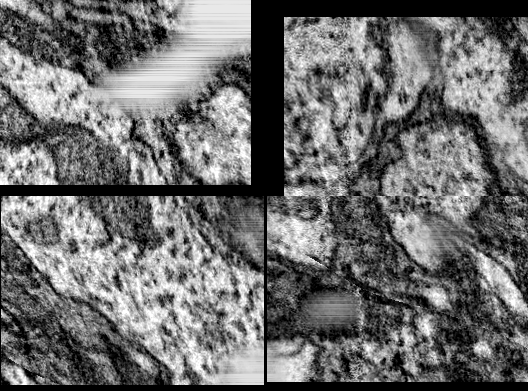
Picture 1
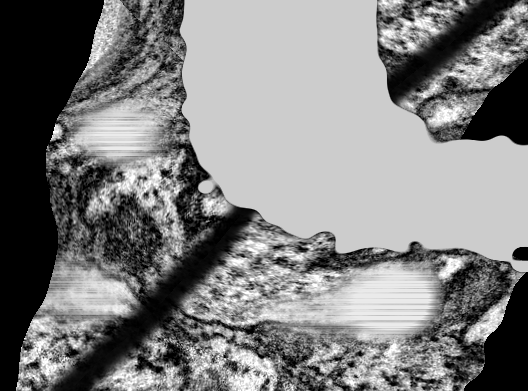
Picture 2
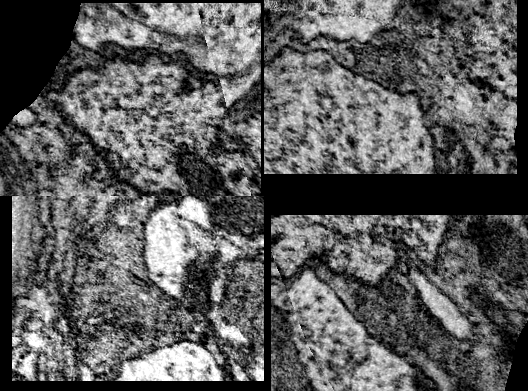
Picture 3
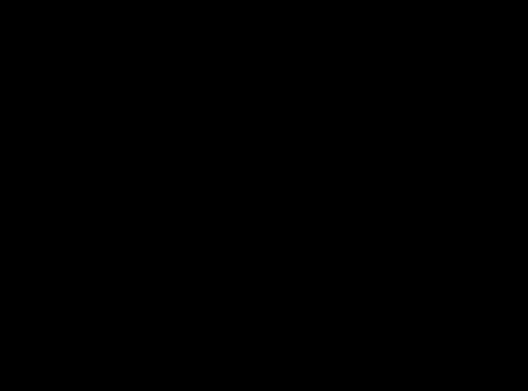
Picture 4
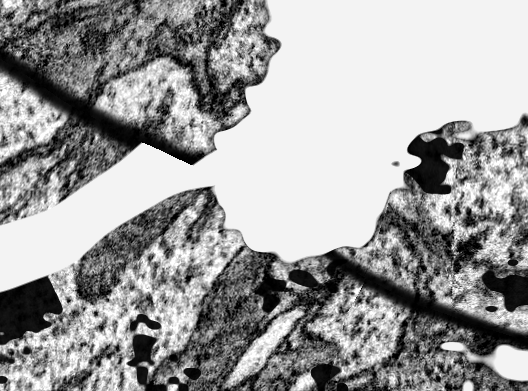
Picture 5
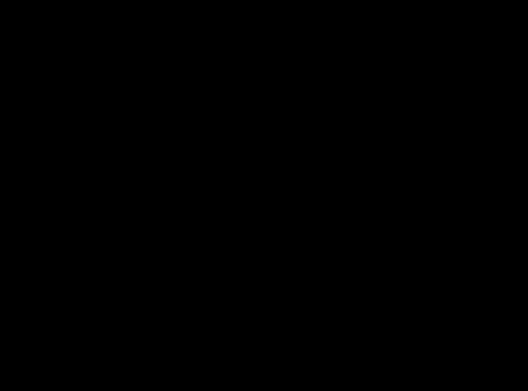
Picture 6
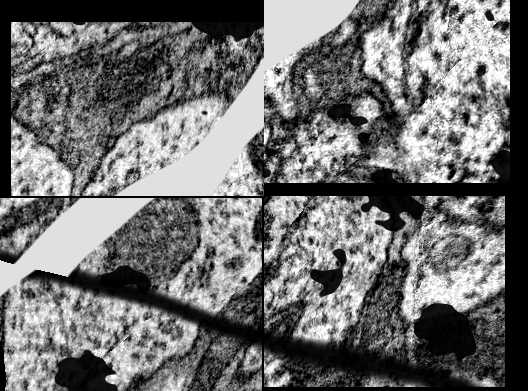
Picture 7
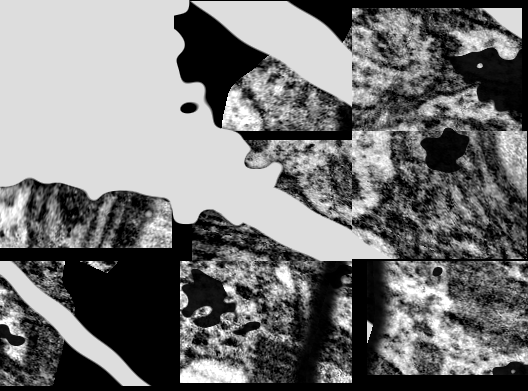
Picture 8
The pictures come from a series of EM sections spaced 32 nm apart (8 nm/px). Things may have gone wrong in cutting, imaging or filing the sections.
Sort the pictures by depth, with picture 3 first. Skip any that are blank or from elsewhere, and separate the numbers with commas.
3, 5, 2, 7, 8, 1

